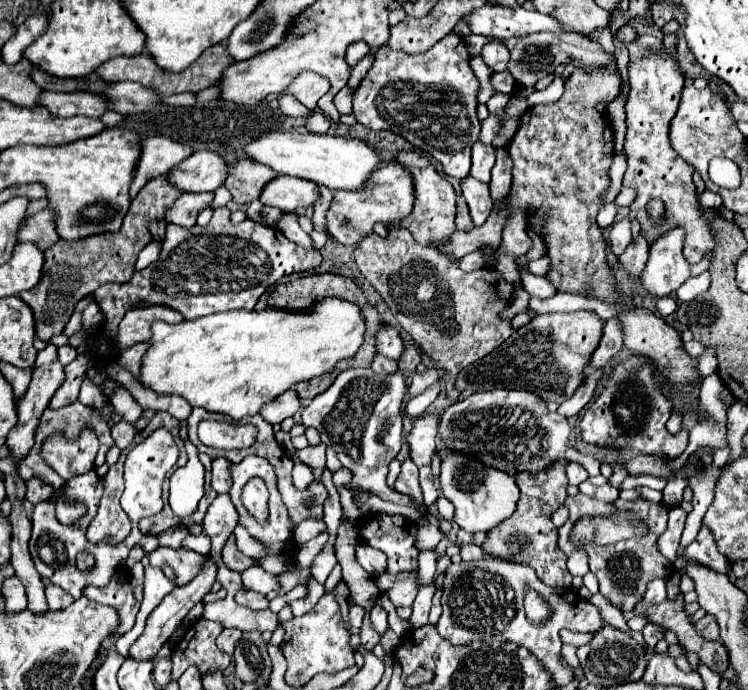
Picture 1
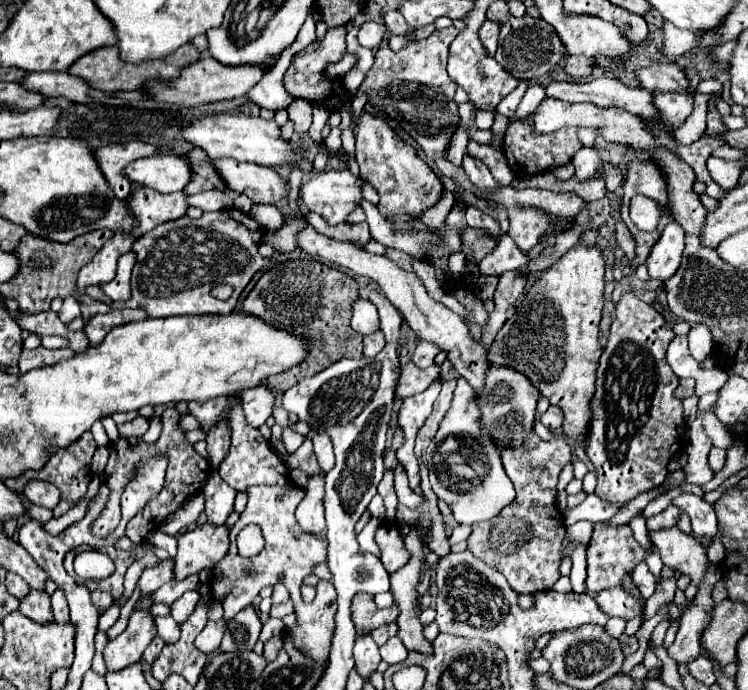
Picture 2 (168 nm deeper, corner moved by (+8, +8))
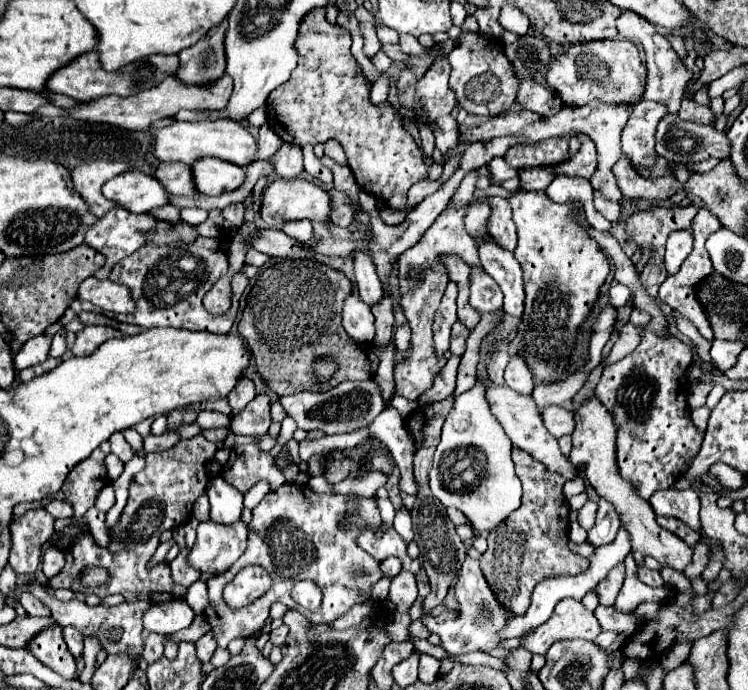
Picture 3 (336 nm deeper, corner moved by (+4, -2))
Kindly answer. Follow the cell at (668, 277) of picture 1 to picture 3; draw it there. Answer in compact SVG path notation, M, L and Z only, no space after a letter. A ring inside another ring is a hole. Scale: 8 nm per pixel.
M674 231L666 243L666 271L668 275L676 275L680 265L692 251L692 233L690 231Z

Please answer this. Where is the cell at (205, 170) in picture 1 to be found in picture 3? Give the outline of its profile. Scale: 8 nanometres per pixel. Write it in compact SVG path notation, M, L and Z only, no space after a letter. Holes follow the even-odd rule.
M136 169L110 179L102 187L102 193L106 199L112 199L118 205L128 207L128 211L138 213L148 213L150 209L170 203L170 193L164 189L164 185L154 175L146 175Z

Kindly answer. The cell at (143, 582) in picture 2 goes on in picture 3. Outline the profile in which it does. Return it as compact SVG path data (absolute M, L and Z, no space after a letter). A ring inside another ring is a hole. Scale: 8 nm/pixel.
M30 575L26 579L26 587L28 591L38 597L50 611L52 611L52 619L56 619L58 625L74 625L84 637L90 637L90 635L98 635L100 641L102 641L102 647L112 655L112 653L130 653L134 659L138 659L142 655L142 617L144 613L148 611L148 607L154 605L152 599L138 599L134 603L120 603L116 607L104 607L104 605L98 605L98 607L88 607L84 601L78 601L78 599L72 599L68 603L60 603L54 593L48 589L48 585L44 585L36 575Z

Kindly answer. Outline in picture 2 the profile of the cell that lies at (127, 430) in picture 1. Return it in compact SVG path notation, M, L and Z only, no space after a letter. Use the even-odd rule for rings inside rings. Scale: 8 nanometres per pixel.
M136 417L134 421L118 425L118 431L122 437L142 437L148 431L148 421L144 417Z

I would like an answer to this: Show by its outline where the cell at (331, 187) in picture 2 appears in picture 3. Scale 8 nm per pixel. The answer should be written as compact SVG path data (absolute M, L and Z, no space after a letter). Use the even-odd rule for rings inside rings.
M276 179L268 183L268 187L262 191L262 219L270 229L280 229L286 221L330 221L330 211L332 211L332 199L326 189L320 185L306 181L306 179Z

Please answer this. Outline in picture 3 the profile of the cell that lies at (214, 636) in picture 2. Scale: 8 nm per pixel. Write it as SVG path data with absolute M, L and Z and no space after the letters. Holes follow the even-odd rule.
M208 631L204 637L200 637L198 641L196 641L196 651L198 651L198 659L202 661L202 663L208 663L210 659L212 659L212 655L214 655L214 651L216 651L216 637Z

